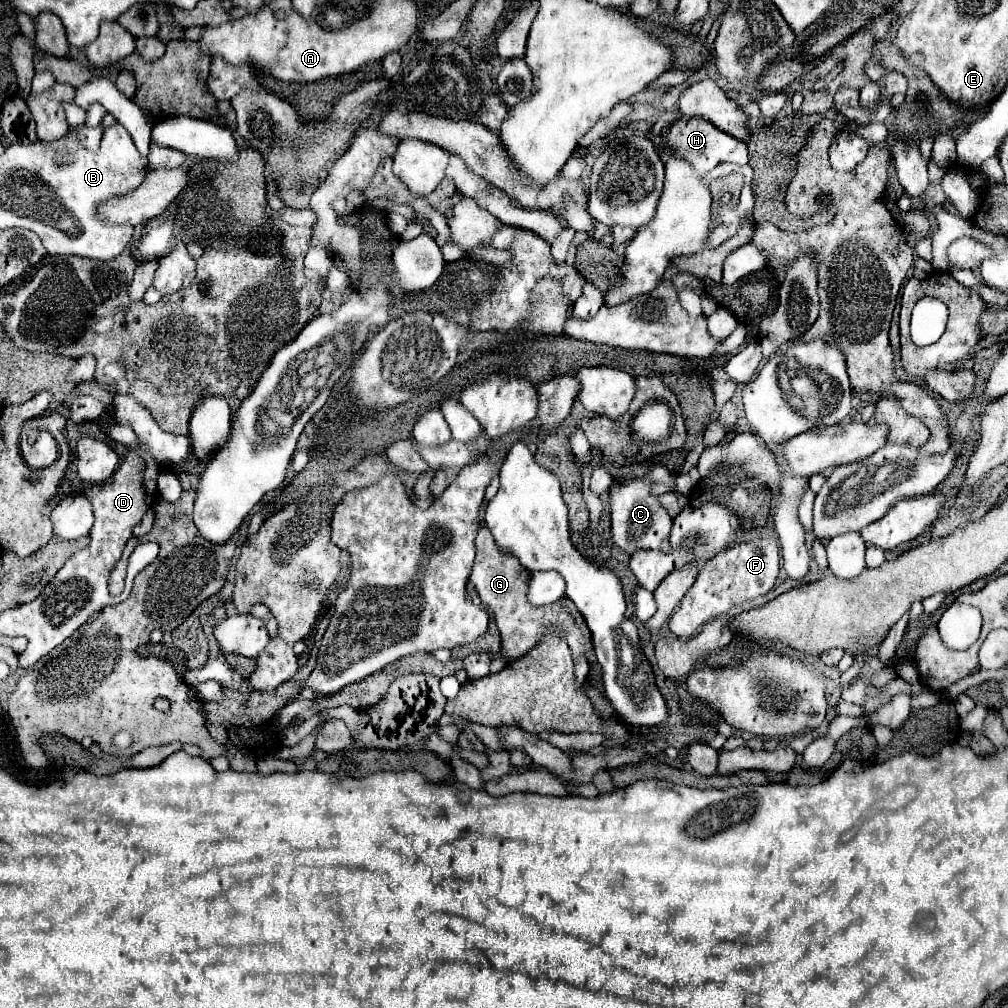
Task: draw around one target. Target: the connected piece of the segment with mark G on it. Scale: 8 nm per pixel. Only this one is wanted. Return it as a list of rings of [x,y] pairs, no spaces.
[[[481,527],[477,537],[475,537],[475,547],[477,547],[477,557],[469,575],[469,583],[473,583],[475,591],[479,593],[481,601],[485,607],[495,615],[499,633],[501,633],[501,645],[503,645],[503,655],[507,659],[517,659],[523,657],[531,647],[535,647],[541,637],[555,627],[555,631],[561,631],[561,635],[567,639],[573,657],[575,657],[575,675],[577,683],[583,685],[587,673],[589,673],[589,663],[585,653],[591,649],[591,635],[589,627],[585,627],[585,619],[579,615],[577,607],[561,599],[553,605],[545,607],[535,607],[527,599],[527,589],[529,589],[529,571],[517,561],[515,555],[501,551],[497,543],[493,541],[493,535],[487,527]]]

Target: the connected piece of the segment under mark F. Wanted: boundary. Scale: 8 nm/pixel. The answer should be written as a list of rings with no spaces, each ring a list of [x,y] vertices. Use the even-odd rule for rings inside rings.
[[[763,537],[733,545],[731,549],[707,561],[705,567],[699,571],[693,587],[685,593],[679,609],[673,613],[669,621],[671,633],[677,637],[693,637],[693,633],[699,633],[699,629],[715,617],[725,615],[733,607],[747,603],[749,599],[753,599],[753,595],[765,595],[775,585],[777,557],[777,541],[773,537]]]

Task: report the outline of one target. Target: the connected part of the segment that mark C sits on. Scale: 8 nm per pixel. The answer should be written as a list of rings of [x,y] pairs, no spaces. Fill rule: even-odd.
[[[621,479],[615,481],[609,491],[611,503],[611,539],[617,547],[627,553],[639,549],[659,549],[661,541],[669,537],[671,517],[667,509],[659,503],[655,495],[651,495],[651,483],[645,479]]]

